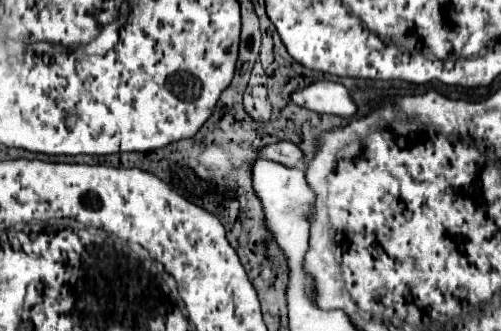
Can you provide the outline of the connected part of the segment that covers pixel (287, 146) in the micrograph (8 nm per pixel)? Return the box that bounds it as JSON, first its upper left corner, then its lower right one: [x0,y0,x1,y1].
[261,142,305,166]

